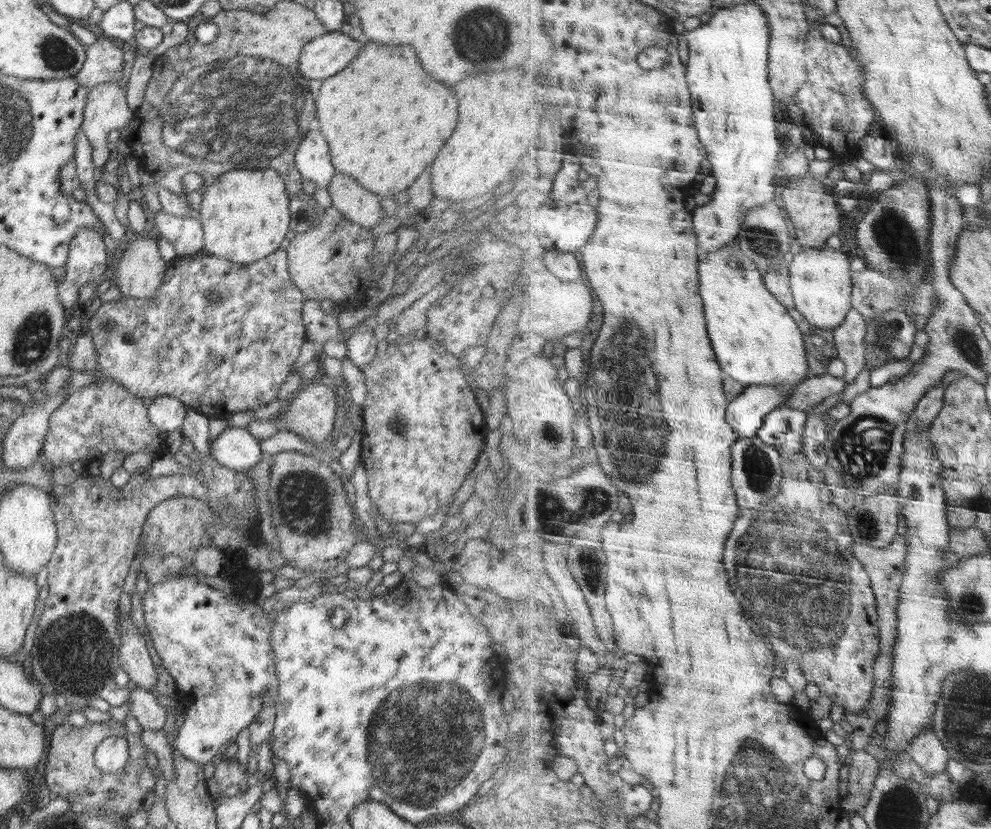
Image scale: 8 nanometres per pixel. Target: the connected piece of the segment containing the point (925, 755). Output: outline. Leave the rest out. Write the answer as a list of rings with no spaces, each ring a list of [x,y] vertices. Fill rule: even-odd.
[[[935,730],[914,740],[909,753],[929,775],[933,776],[942,776],[948,768],[948,762],[952,760],[948,748]]]

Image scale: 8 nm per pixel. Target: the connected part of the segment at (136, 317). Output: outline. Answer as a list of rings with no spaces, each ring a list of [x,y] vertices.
[[[276,249],[272,254],[265,256],[263,259],[245,265],[221,259],[210,253],[206,253],[205,250],[188,256],[176,255],[167,263],[163,279],[153,297],[149,299],[137,299],[122,296],[120,300],[101,303],[98,311],[89,319],[90,326],[88,330],[93,338],[96,354],[98,354],[98,368],[95,369],[95,373],[72,370],[65,393],[58,393],[52,396],[48,395],[46,400],[38,402],[38,404],[32,403],[28,406],[24,405],[24,412],[15,418],[15,421],[10,425],[8,432],[3,438],[2,446],[4,452],[2,458],[4,459],[4,465],[10,466],[10,468],[25,469],[34,461],[38,460],[42,453],[43,440],[45,440],[45,434],[48,432],[49,418],[52,416],[52,413],[67,399],[72,391],[78,390],[83,386],[88,386],[93,382],[115,380],[124,386],[128,392],[144,398],[153,399],[162,395],[173,396],[181,400],[188,408],[197,410],[207,415],[209,418],[213,417],[227,420],[230,419],[235,412],[242,412],[243,410],[254,411],[255,408],[268,404],[270,401],[274,401],[277,398],[276,395],[280,390],[280,386],[282,386],[282,383],[286,380],[286,376],[290,374],[291,366],[297,363],[300,355],[300,347],[304,344],[304,340],[306,339],[306,331],[303,325],[301,311],[306,298],[303,292],[292,282],[287,264],[287,252],[280,249]]]

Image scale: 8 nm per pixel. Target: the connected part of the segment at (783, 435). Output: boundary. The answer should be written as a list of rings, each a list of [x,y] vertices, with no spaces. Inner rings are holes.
[[[780,407],[768,415],[759,437],[775,446],[782,455],[803,452],[805,430],[809,421],[806,411]]]

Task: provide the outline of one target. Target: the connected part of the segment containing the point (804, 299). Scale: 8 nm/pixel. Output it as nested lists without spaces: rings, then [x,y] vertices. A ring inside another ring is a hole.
[[[845,246],[841,249],[831,248],[831,247],[820,247],[820,248],[805,248],[800,253],[794,256],[793,262],[788,265],[791,270],[791,283],[793,288],[793,293],[795,296],[796,306],[795,308],[815,327],[815,330],[820,328],[823,330],[836,330],[842,323],[847,319],[848,313],[853,309],[853,295],[854,295],[854,276],[852,271],[852,259],[853,250],[847,249]]]

